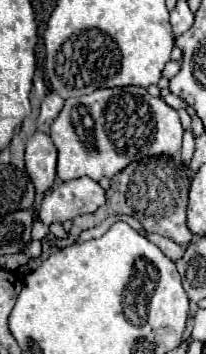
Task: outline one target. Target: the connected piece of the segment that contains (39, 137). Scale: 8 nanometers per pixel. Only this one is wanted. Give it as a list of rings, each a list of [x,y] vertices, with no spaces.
[[[33,133],[25,147],[25,165],[37,193],[49,191],[57,177],[57,149],[49,135]]]

